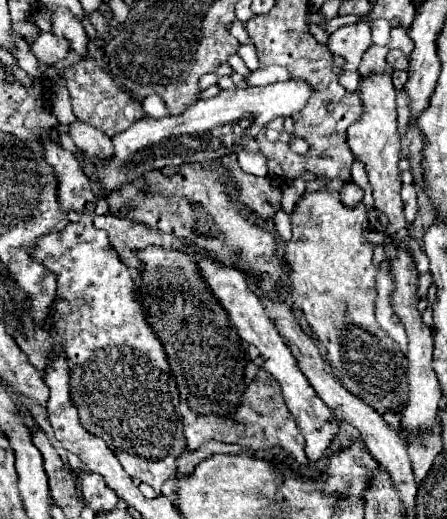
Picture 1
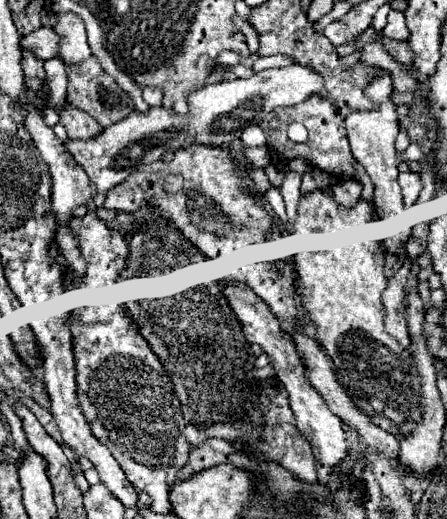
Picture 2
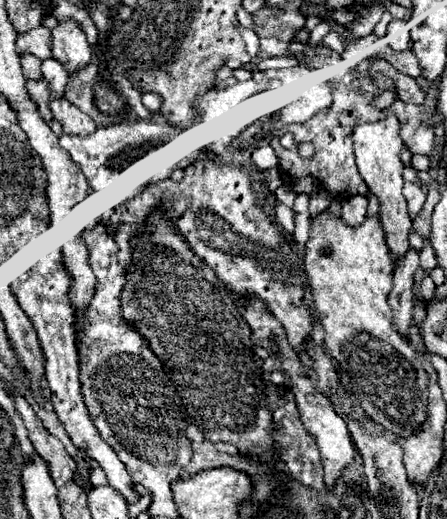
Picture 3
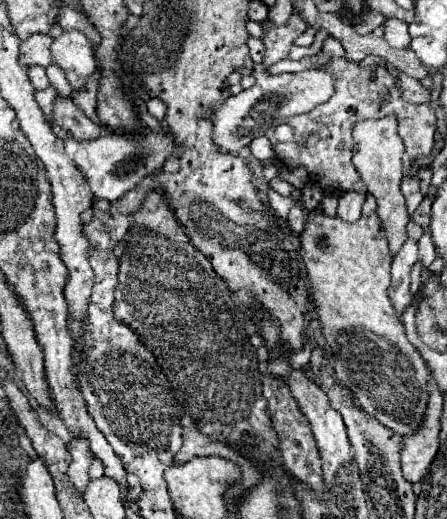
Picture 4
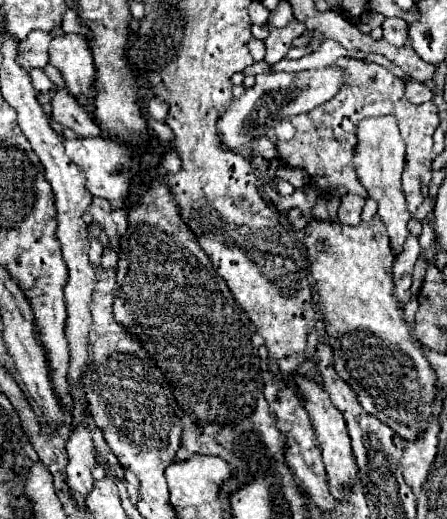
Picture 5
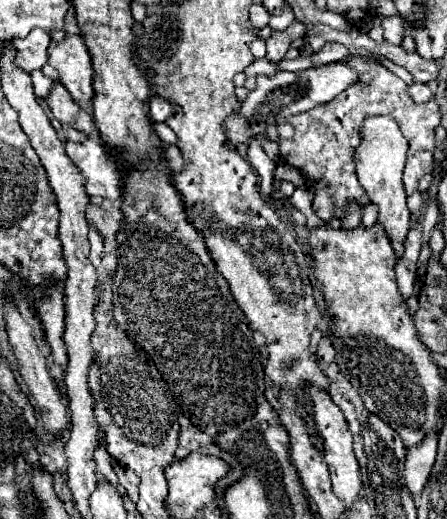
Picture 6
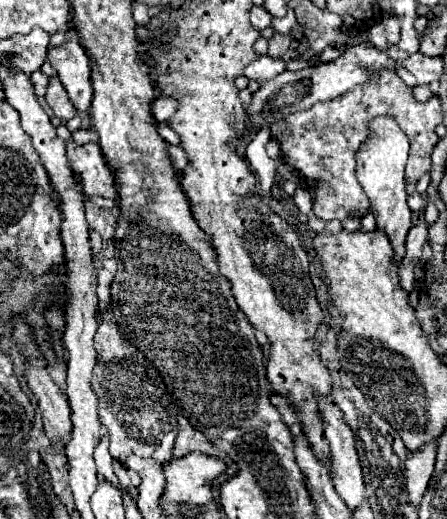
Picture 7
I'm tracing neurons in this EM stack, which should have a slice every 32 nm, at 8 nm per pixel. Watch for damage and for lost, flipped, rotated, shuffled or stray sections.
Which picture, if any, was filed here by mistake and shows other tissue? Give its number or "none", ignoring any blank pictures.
none

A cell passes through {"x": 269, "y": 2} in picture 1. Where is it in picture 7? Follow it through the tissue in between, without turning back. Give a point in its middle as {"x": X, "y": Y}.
{"x": 260, "y": 18}

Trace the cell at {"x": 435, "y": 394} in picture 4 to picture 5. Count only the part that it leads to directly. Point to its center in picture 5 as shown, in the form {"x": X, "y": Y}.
{"x": 418, "y": 456}

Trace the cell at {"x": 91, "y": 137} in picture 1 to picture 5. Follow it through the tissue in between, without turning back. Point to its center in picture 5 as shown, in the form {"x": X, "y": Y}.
{"x": 66, "y": 111}

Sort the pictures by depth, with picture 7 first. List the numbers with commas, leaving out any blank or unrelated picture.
7, 6, 5, 4, 3, 2, 1

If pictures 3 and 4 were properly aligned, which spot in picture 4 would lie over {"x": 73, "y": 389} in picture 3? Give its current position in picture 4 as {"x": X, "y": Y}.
{"x": 69, "y": 383}

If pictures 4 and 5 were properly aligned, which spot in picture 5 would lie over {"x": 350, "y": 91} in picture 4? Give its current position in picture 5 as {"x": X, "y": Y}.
{"x": 350, "y": 91}

